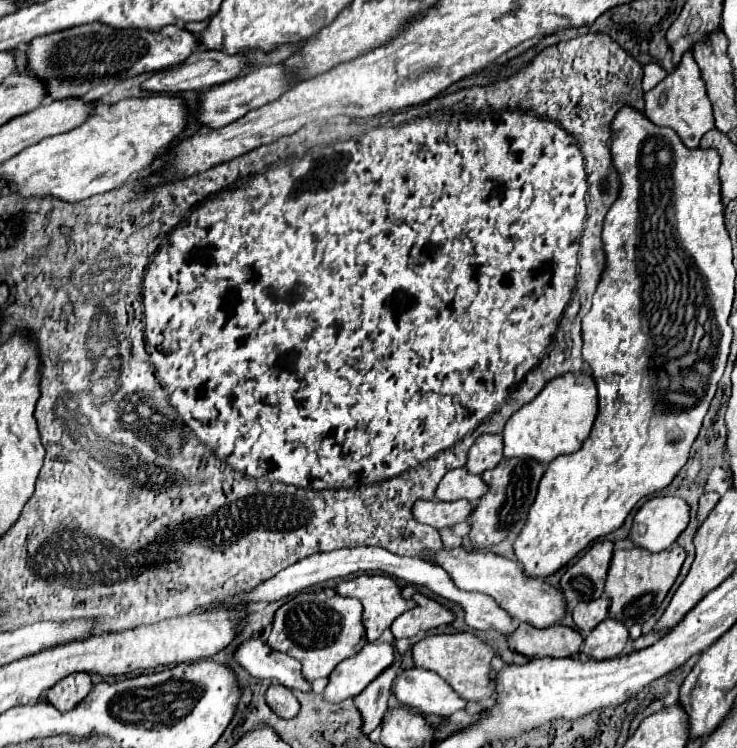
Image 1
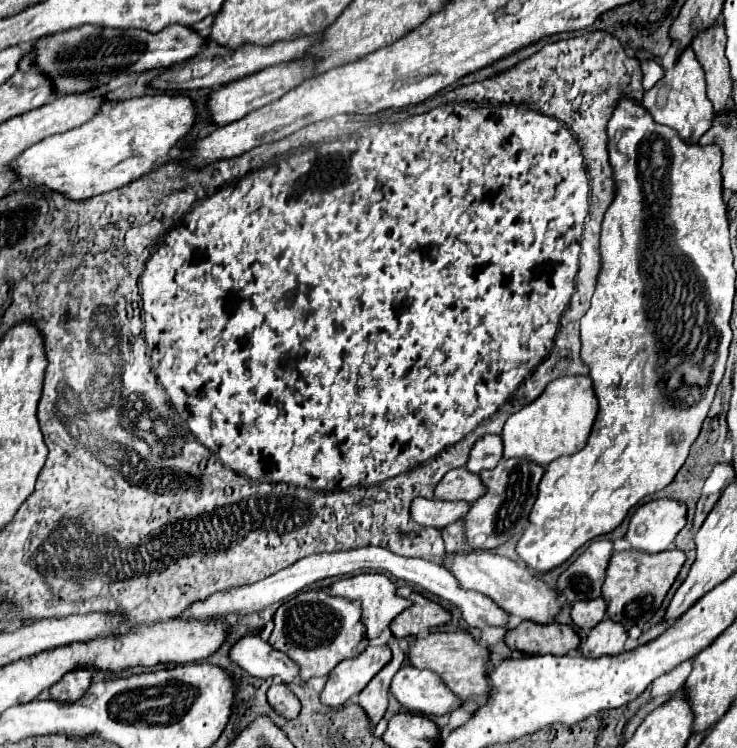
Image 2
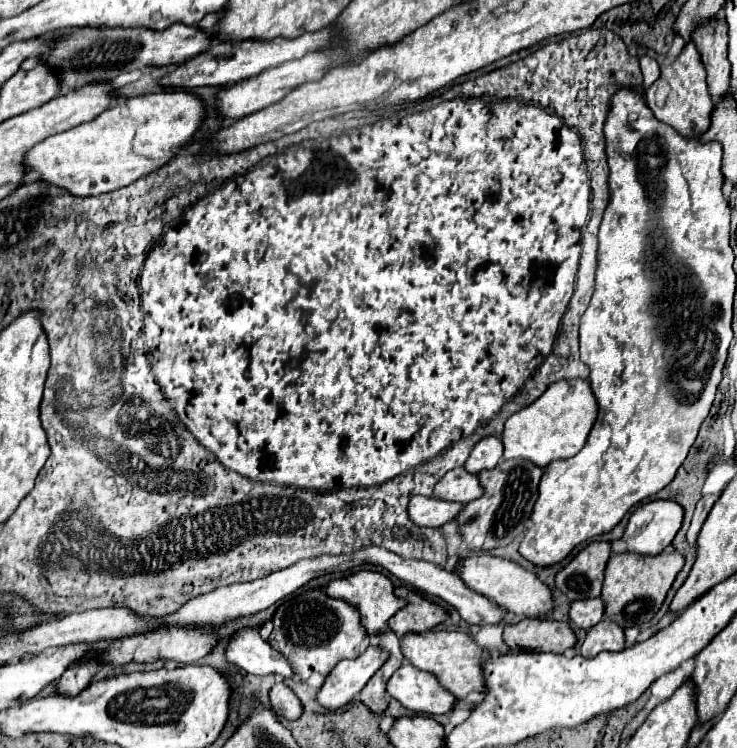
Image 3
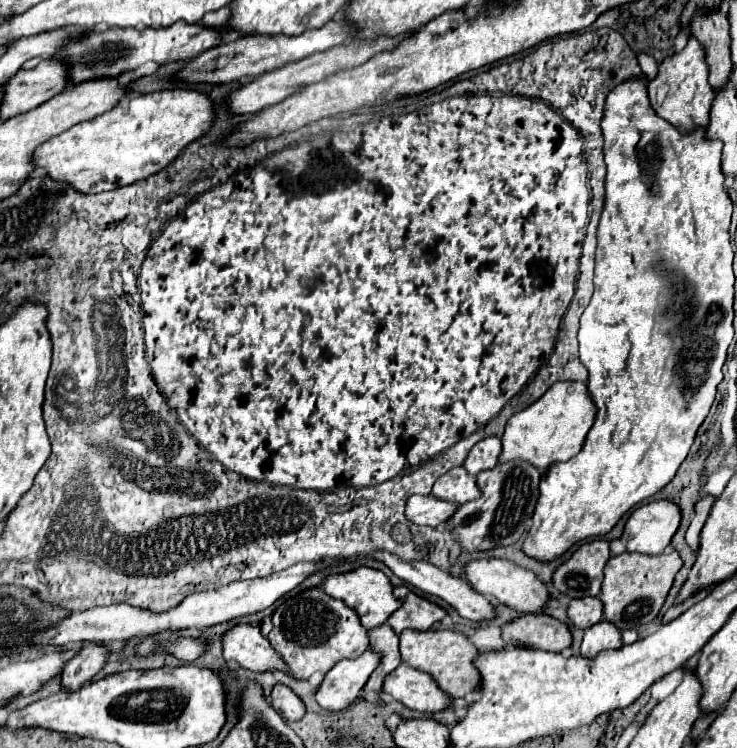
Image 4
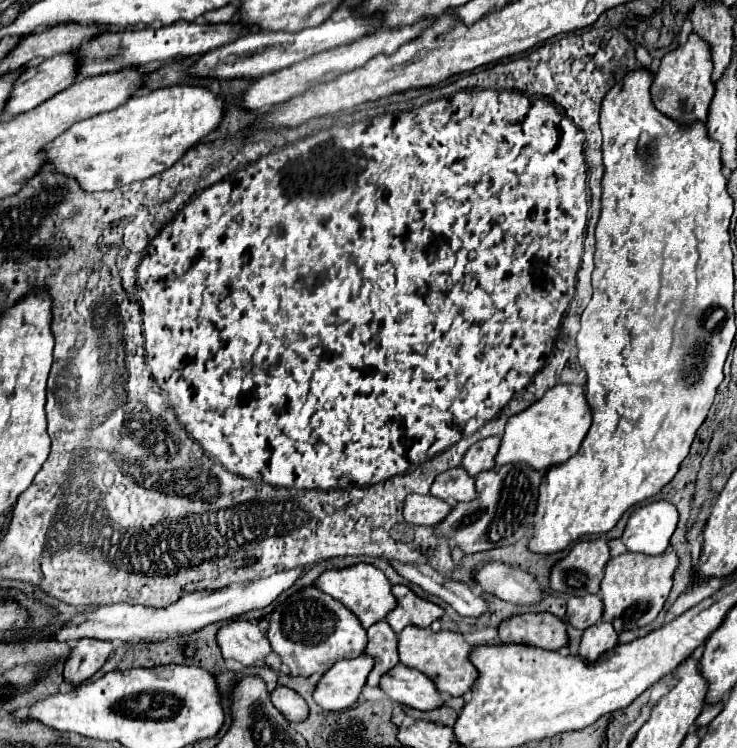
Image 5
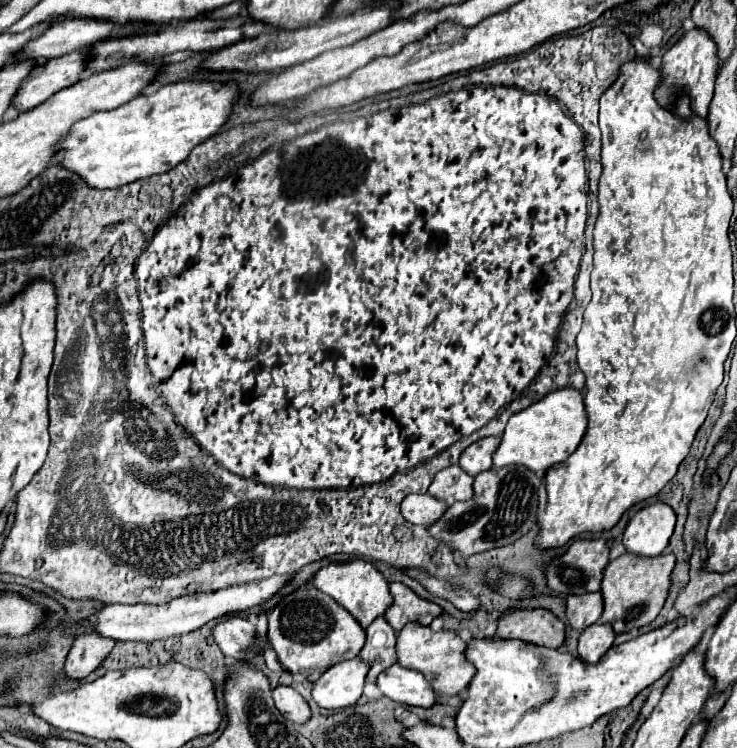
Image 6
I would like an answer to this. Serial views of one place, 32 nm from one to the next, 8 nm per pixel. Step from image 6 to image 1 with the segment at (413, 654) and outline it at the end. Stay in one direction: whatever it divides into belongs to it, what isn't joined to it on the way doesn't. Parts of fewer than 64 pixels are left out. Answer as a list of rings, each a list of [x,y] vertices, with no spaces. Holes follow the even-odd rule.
[[[470,632],[434,634],[434,636],[426,636],[412,644],[414,666],[432,670],[438,676],[442,676],[452,686],[454,692],[464,696],[464,700],[482,700],[482,698],[492,696],[494,684],[492,684],[492,676],[490,676],[490,672],[492,672],[490,660],[494,658],[494,654],[496,652],[492,646],[488,646],[486,642],[482,642],[480,638],[476,638]]]

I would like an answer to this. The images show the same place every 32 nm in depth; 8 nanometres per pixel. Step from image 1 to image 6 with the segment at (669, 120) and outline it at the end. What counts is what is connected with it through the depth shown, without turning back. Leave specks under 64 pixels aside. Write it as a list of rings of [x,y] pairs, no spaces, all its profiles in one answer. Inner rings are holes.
[[[696,26],[692,30],[688,30],[674,46],[668,48],[668,52],[662,58],[662,66],[660,68],[662,68],[664,84],[656,90],[658,102],[664,104],[664,106],[670,106],[672,98],[676,96],[676,92],[680,92],[684,88],[684,92],[690,94],[692,110],[698,116],[706,118],[710,100],[714,96],[714,80],[716,80],[716,74],[718,74],[716,44],[712,44],[712,40],[708,40],[708,32],[698,32]]]

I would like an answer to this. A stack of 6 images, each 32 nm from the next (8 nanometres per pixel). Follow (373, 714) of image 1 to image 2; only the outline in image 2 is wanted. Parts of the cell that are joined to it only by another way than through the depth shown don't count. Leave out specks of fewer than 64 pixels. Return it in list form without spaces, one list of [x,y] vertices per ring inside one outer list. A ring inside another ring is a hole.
[[[394,636],[386,644],[392,648],[392,660],[368,682],[368,686],[356,698],[356,702],[360,702],[360,706],[370,716],[372,724],[376,724],[386,714],[386,708],[388,708],[388,684],[390,684],[392,676],[396,674],[396,670],[402,666],[402,660],[404,660],[404,652],[400,650],[398,640]]]

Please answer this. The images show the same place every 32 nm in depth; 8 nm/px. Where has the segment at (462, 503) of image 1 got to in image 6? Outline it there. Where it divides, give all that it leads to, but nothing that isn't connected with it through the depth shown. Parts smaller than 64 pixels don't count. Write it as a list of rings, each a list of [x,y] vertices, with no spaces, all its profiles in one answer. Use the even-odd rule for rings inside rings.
[[[410,494],[402,500],[400,512],[412,524],[430,526],[446,512],[446,508],[448,508],[448,504],[436,500],[430,494]]]

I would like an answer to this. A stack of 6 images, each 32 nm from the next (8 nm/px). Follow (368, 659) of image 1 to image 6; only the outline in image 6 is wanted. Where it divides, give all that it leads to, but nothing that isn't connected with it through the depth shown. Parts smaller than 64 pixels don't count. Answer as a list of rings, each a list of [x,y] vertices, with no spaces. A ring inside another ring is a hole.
[[[360,658],[344,660],[328,668],[312,688],[312,698],[322,708],[346,708],[362,696],[368,666]]]

